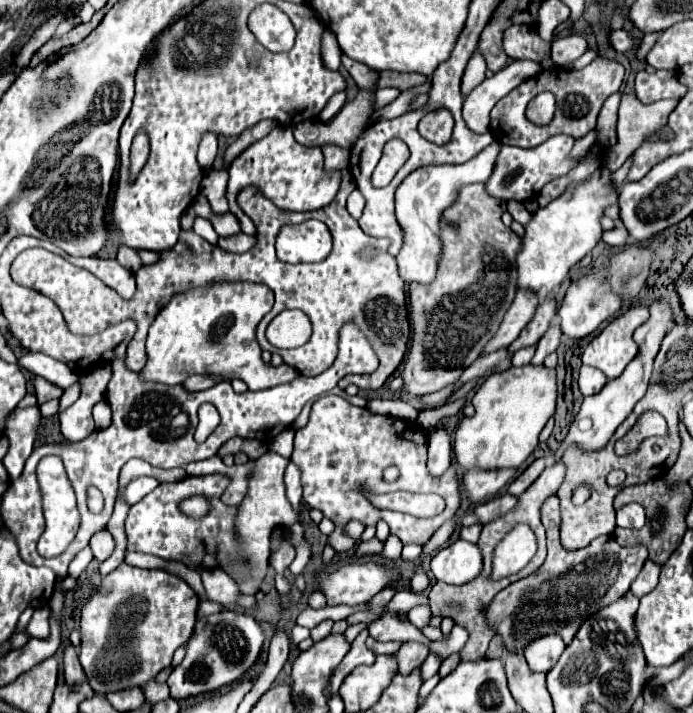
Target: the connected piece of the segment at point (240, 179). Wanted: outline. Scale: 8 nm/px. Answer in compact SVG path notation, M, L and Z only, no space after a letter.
M277 125L267 137L255 141L249 149L245 149L229 167L229 185L227 185L227 201L229 211L239 219L243 233L255 233L253 221L241 211L237 205L237 195L245 187L257 187L271 203L279 209L289 211L314 211L329 205L341 185L341 171L325 173L323 169L323 153L319 147L299 145L291 133L291 127Z

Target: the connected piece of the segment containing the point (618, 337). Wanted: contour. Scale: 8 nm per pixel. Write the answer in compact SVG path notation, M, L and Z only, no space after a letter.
M645 305L629 307L589 343L583 353L583 363L603 371L607 379L619 377L629 361L633 361L633 357L639 353L637 343L633 341L633 331L647 319L649 309Z

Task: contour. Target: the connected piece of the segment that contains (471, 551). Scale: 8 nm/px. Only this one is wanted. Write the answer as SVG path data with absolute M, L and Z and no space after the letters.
M457 539L431 559L431 571L437 581L463 585L473 581L483 569L483 555L475 543Z

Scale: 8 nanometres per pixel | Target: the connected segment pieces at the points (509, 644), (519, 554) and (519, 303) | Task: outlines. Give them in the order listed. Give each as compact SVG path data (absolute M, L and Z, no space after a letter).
M549 497L541 507L541 519L547 529L547 559L529 577L511 583L505 591L499 591L487 607L487 623L495 635L501 637L505 651L523 651L537 637L557 633L565 645L573 641L581 621L603 609L605 605L623 597L631 583L637 579L643 563L647 561L647 547L621 547L613 535L601 535L593 539L585 549L567 551L559 543L559 497Z
M517 525L495 549L493 555L493 575L491 579L501 579L523 569L537 551L537 539L527 525Z
M519 289L511 309L505 313L505 319L503 319L497 335L487 343L483 355L497 351L501 347L509 347L519 337L519 333L525 329L525 325L533 319L537 305L539 305L537 293L521 293L521 289Z

